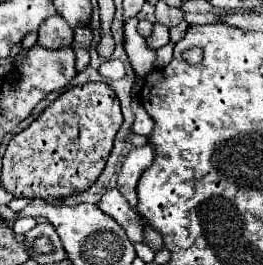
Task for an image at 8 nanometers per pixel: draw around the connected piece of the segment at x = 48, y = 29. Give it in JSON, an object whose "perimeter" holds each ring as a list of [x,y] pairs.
{"perimeter":[[[60,16],[48,18],[38,30],[38,44],[48,50],[58,50],[58,48],[70,46],[72,40],[74,40],[74,32],[66,24],[66,20],[62,20]]]}

